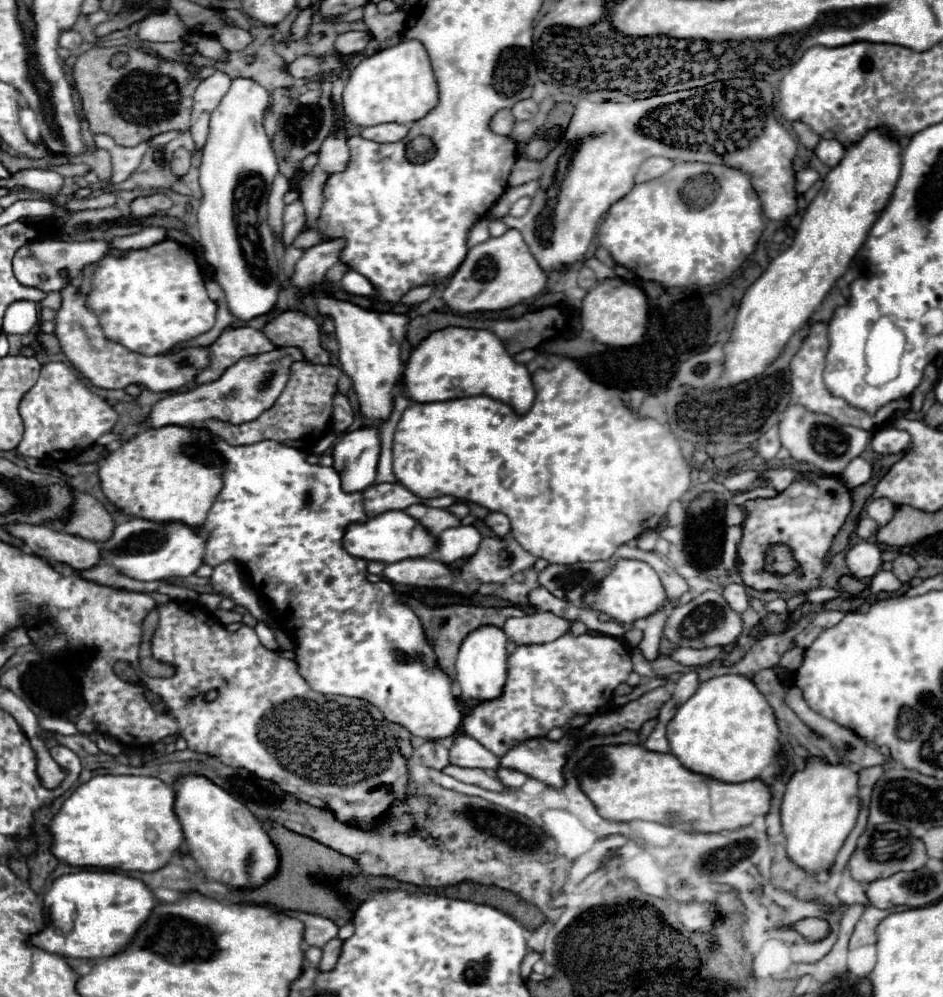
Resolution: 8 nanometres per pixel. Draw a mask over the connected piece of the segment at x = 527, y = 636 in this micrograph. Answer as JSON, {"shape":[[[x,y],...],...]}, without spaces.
{"shape":[[[537,612],[537,614],[527,614],[521,618],[509,618],[503,624],[503,632],[507,640],[515,644],[551,642],[569,630],[571,630],[571,622],[557,618],[551,612]]]}

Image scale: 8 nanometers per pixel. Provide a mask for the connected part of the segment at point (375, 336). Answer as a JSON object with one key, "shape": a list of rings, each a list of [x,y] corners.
{"shape":[[[325,292],[317,298],[317,308],[323,316],[331,316],[335,322],[335,336],[339,342],[339,360],[343,372],[353,380],[353,392],[359,402],[359,414],[363,422],[379,424],[385,422],[395,406],[395,388],[403,372],[401,366],[401,342],[405,338],[405,326],[409,318],[405,314],[373,312],[359,308],[351,302],[341,302]]]}

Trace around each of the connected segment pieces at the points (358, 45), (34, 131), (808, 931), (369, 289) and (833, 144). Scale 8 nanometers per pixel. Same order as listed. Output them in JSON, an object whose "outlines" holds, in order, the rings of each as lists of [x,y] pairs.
{"outlines":[[[[345,32],[345,34],[337,36],[335,52],[339,52],[339,54],[361,52],[369,40],[371,40],[371,36],[367,32]]],[[[23,108],[23,110],[21,110],[21,128],[23,128],[27,140],[31,140],[33,144],[39,144],[39,142],[41,142],[39,124],[37,124],[35,112],[31,112],[31,108]]],[[[803,918],[799,922],[793,924],[793,928],[809,942],[817,942],[817,940],[823,940],[825,936],[829,936],[831,932],[831,926],[827,920],[823,918]]],[[[353,270],[345,272],[339,286],[341,286],[341,290],[345,290],[349,294],[359,294],[359,296],[371,296],[375,292],[375,288],[369,284],[369,280]]],[[[821,140],[819,146],[817,146],[817,150],[815,150],[815,154],[817,154],[817,158],[819,158],[825,166],[835,168],[835,166],[841,162],[841,158],[843,158],[845,148],[843,148],[843,144],[837,142],[837,140]]]]}

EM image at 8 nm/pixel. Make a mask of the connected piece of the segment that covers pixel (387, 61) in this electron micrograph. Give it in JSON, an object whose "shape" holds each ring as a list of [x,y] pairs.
{"shape":[[[403,40],[393,48],[363,58],[343,90],[343,114],[349,122],[367,128],[385,122],[411,124],[437,106],[437,82],[419,40]]]}

